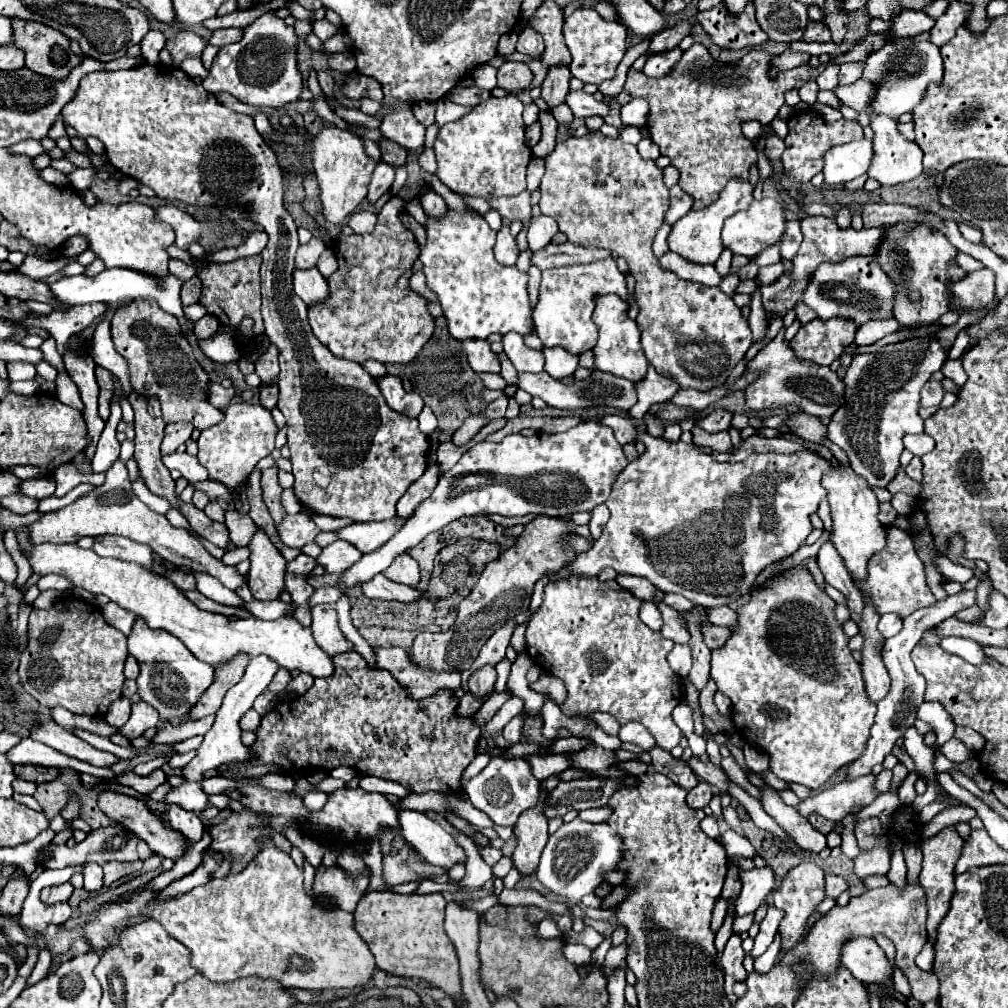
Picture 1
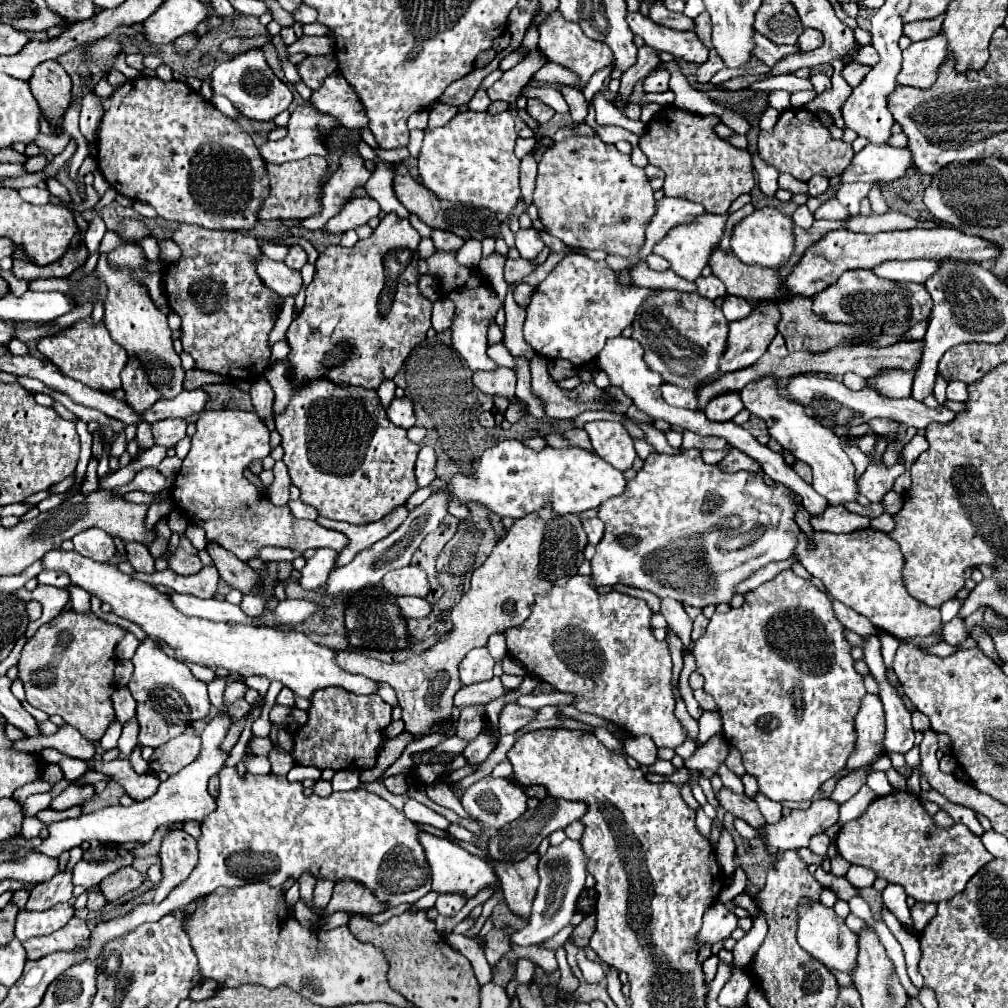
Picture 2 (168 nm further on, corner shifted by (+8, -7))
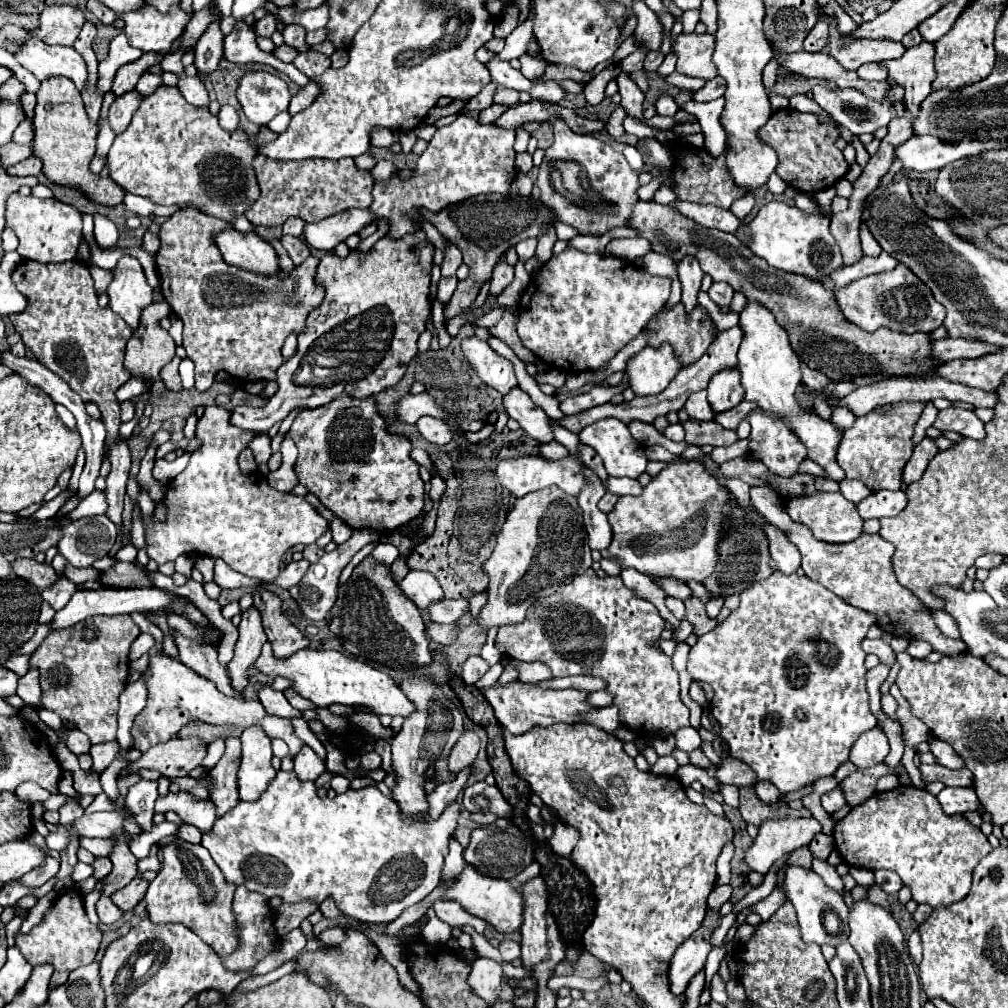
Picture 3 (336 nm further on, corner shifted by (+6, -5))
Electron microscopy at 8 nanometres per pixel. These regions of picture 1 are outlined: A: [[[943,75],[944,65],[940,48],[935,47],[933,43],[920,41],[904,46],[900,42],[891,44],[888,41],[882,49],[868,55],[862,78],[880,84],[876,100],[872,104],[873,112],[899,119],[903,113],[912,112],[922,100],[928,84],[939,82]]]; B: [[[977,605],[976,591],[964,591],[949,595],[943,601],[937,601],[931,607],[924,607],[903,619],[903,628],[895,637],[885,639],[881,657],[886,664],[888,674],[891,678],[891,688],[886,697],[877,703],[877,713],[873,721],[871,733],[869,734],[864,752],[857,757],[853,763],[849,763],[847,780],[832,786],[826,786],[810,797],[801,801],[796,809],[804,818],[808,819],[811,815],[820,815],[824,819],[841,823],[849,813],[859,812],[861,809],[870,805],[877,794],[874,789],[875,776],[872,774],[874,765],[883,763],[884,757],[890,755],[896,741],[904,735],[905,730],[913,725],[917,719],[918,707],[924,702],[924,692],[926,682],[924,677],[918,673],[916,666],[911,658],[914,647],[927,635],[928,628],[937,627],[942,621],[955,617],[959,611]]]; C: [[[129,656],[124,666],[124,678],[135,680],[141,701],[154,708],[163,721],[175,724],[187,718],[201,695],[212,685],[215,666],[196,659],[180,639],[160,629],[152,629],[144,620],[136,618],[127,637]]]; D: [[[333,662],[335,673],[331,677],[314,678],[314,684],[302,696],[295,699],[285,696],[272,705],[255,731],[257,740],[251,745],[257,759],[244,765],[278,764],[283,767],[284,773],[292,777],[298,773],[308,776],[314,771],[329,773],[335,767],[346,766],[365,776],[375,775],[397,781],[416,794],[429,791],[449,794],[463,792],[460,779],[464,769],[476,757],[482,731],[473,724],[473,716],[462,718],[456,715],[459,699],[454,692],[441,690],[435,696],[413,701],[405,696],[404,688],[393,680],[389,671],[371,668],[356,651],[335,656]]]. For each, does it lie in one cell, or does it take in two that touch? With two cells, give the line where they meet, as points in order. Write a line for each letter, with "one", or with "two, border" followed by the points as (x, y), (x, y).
A: one
B: two, border (871, 774), (860, 776), (857, 779), (846, 780)
C: two, border (129, 654), (131, 653), (135, 657), (139, 665), (139, 672), (134, 679)
D: one

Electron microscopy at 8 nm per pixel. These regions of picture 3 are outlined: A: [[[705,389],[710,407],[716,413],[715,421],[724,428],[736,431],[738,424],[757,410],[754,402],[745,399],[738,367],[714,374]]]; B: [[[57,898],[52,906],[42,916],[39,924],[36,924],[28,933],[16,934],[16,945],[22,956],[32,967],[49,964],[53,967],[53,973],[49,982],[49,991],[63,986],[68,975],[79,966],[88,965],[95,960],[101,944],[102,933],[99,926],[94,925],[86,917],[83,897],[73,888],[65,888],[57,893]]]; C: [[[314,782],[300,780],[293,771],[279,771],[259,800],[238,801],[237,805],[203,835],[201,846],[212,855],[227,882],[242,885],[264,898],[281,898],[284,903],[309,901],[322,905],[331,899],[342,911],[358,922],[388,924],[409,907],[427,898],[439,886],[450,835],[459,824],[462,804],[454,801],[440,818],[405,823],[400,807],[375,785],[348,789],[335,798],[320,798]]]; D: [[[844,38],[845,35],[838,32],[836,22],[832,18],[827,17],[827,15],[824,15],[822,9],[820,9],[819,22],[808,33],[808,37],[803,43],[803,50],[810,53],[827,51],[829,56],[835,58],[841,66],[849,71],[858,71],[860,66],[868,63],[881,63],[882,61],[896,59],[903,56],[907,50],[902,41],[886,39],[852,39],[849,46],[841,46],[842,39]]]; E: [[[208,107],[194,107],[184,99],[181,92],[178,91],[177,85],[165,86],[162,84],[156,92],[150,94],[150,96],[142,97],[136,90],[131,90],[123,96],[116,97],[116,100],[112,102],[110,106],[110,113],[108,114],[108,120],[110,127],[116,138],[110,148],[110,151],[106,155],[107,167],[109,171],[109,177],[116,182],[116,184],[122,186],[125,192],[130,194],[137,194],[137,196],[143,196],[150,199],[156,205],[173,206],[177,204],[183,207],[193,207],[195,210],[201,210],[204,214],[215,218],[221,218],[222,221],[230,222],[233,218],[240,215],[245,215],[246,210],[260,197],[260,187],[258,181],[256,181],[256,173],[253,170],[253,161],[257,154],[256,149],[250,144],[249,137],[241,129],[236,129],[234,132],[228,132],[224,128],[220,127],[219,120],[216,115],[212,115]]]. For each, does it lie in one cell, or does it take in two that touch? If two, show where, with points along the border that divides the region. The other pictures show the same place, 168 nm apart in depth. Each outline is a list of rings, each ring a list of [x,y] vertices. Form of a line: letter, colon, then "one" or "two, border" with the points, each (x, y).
A: two, border (745, 399), (734, 407), (721, 411), (716, 415)
B: one
C: one
D: two, border (819, 20), (823, 20), (829, 26), (825, 45), (827, 50)
E: two, border (143, 97), (129, 124), (116, 134)

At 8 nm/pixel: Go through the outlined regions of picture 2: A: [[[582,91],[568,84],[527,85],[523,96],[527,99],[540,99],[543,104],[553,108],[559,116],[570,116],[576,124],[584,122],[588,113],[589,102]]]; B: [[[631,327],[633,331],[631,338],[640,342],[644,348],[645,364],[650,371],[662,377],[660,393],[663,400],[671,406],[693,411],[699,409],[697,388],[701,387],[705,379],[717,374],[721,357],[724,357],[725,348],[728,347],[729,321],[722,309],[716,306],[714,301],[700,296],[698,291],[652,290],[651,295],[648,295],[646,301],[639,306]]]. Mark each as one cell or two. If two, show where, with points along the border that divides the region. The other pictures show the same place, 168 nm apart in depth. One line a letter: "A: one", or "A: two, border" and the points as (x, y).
A: two, border (554, 85), (568, 104), (568, 115)
B: two, border (663, 383), (672, 383), (680, 387), (696, 389)

